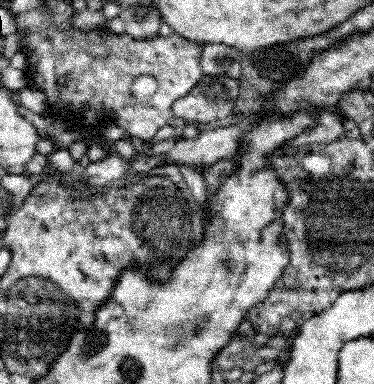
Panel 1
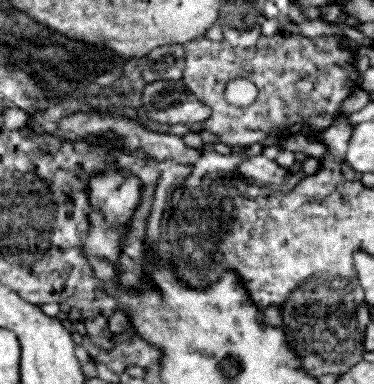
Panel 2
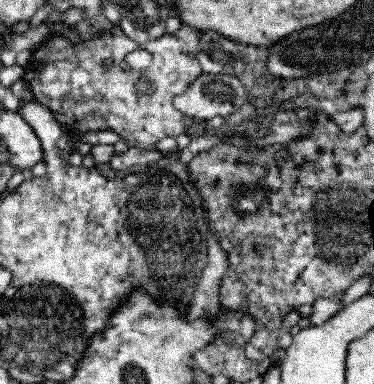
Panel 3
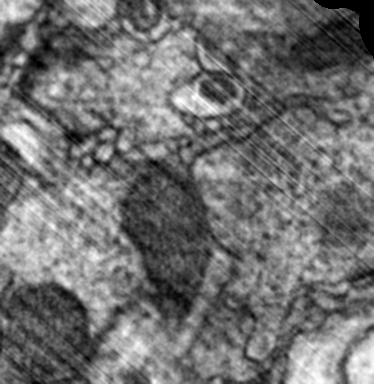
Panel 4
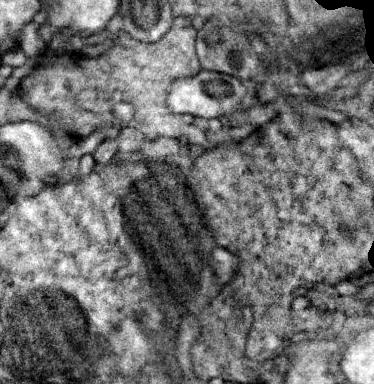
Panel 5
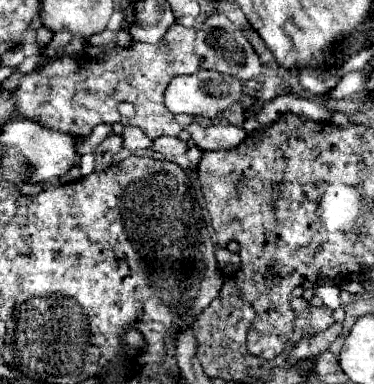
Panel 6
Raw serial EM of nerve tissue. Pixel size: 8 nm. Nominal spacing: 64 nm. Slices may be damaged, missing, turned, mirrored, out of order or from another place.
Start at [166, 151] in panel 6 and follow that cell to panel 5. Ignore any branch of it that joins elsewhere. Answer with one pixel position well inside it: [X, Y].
[159, 148]

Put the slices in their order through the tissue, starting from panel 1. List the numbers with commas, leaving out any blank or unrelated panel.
1, 2, 3, 4, 5, 6

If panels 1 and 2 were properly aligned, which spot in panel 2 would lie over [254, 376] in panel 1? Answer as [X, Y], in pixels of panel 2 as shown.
[108, 370]

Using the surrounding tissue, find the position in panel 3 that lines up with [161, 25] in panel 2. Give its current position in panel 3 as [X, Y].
[223, 19]

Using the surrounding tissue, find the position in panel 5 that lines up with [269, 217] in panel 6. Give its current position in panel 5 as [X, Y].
[269, 217]

